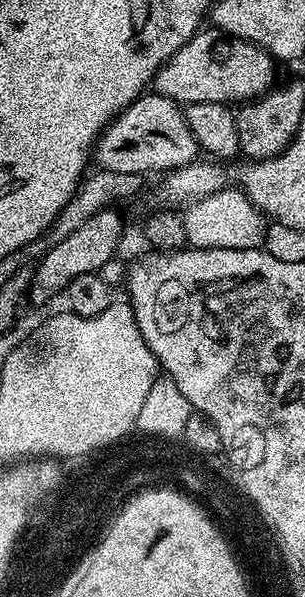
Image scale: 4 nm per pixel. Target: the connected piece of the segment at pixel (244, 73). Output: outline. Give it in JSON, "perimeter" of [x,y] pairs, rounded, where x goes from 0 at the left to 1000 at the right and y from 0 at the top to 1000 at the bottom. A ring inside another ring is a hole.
{"perimeter":[[[675,47],[639,57],[630,67],[616,67],[616,74],[603,74],[603,80],[590,80],[531,109],[531,116],[505,126],[498,144],[538,162],[587,174],[790,174],[816,166],[849,164],[902,142],[898,111],[902,99],[885,95],[875,84]]]}

